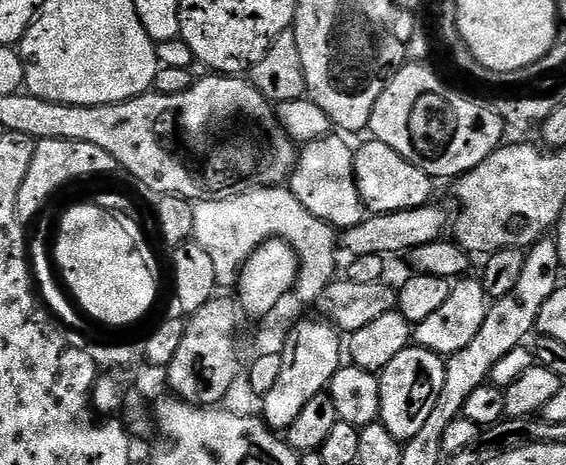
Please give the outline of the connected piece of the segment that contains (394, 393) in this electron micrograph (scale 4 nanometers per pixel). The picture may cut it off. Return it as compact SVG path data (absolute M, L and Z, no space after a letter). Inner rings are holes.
M411 346L380 373L378 385L380 386L380 396L382 398L382 415L380 423L399 442L405 442L416 438L420 430L424 430L424 422L432 415L432 410L436 410L436 402L440 402L440 394L444 390L446 381L446 360L437 356L432 350Z

